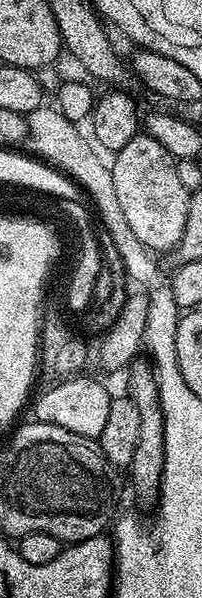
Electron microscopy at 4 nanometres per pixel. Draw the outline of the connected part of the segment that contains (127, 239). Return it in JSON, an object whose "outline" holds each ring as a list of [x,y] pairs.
{"outline":[[[43,104],[35,112],[27,115],[27,121],[29,124],[27,138],[30,143],[33,141],[33,146],[37,149],[36,157],[50,166],[54,166],[56,162],[65,162],[65,166],[69,166],[69,176],[82,187],[89,198],[93,197],[93,202],[101,213],[100,225],[107,232],[111,232],[111,237],[119,248],[119,255],[125,261],[128,277],[134,283],[137,281],[146,282],[149,286],[155,285],[157,262],[153,258],[156,257],[137,239],[135,232],[131,232],[131,224],[127,224],[127,216],[123,216],[123,208],[119,208],[119,199],[115,196],[115,180],[110,163],[100,158],[102,155],[86,135],[86,139],[81,135],[82,127],[67,120],[67,116],[63,116],[60,110],[49,104]]]}

